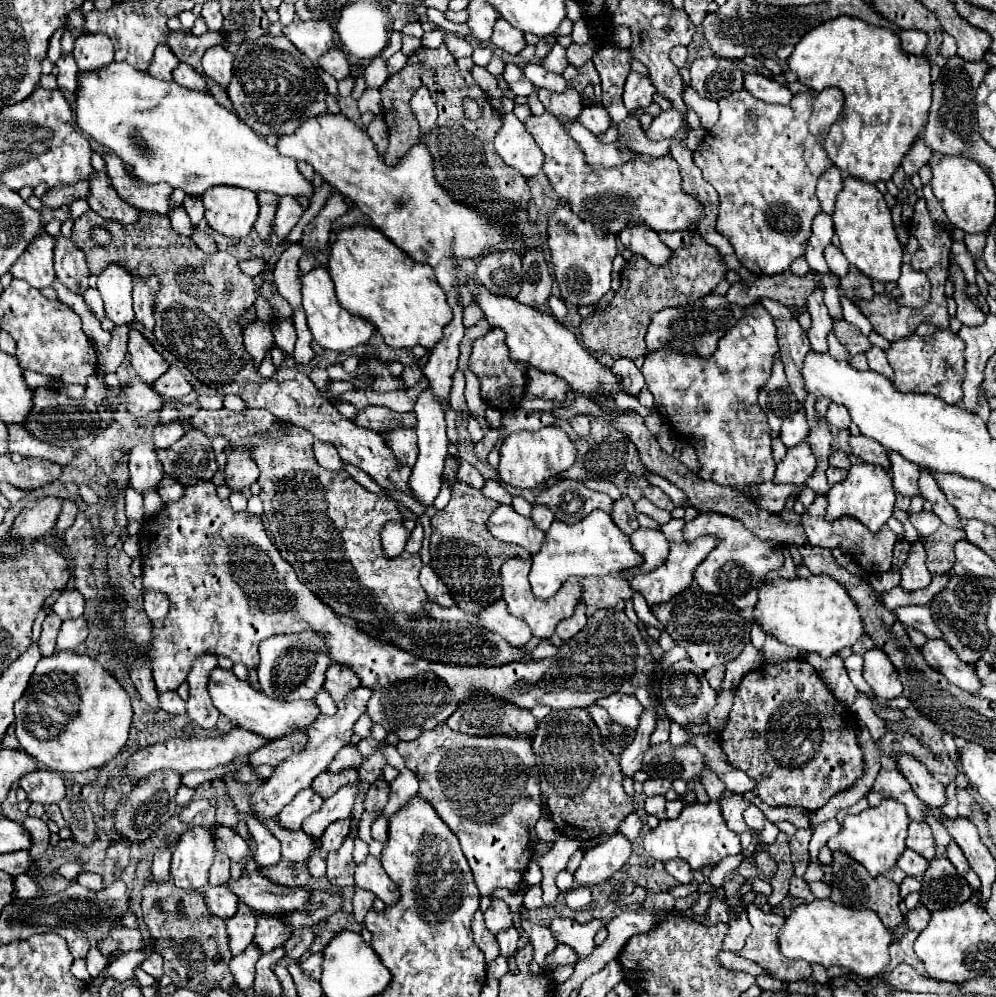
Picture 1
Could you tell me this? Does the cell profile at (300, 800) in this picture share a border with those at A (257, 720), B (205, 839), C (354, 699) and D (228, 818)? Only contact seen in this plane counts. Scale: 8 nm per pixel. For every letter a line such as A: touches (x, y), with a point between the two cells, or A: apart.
A: apart
B: apart
C: touches (291, 800)
D: apart

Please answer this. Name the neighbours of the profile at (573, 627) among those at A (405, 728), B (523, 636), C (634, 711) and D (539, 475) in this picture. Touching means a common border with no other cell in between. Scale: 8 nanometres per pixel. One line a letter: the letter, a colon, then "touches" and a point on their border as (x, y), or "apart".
A: touches (579, 630)
B: apart
C: apart
D: apart

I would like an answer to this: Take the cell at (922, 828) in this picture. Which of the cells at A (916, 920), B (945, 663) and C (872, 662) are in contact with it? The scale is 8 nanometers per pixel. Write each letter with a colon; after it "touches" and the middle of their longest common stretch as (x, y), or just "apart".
A: apart
B: apart
C: apart

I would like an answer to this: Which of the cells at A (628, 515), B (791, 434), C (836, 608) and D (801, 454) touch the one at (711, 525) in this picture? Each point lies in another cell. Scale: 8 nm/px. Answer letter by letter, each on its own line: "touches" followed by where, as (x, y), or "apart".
A: apart
B: apart
C: touches (756, 591)
D: apart

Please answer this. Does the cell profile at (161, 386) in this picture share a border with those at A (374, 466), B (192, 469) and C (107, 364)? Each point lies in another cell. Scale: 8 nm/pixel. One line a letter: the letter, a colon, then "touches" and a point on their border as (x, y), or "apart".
A: touches (177, 368)
B: apart
C: apart

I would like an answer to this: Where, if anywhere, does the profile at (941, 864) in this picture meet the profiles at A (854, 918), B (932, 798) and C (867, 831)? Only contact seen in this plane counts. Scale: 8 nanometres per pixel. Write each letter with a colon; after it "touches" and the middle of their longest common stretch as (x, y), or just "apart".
A: apart
B: apart
C: apart

